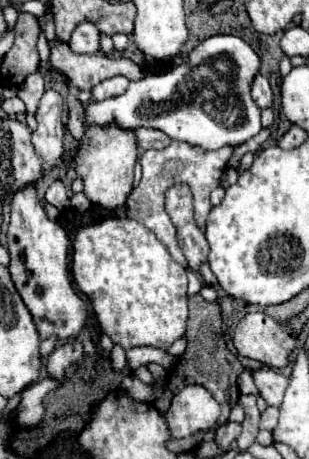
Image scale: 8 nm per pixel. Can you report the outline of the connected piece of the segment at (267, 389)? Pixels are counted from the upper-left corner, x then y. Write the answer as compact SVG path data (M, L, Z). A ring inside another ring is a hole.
M260 367L256 371L252 371L254 375L254 383L258 387L258 393L260 397L272 405L272 407L278 407L282 403L282 397L284 397L284 391L288 387L288 379L284 375L280 375L276 369L272 367Z

